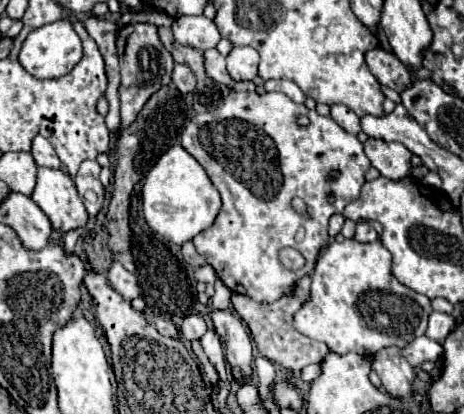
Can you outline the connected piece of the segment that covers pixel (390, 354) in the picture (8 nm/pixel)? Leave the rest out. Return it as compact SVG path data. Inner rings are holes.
M398 346L382 348L372 356L372 370L380 376L382 386L392 396L410 396L414 368L406 362Z

